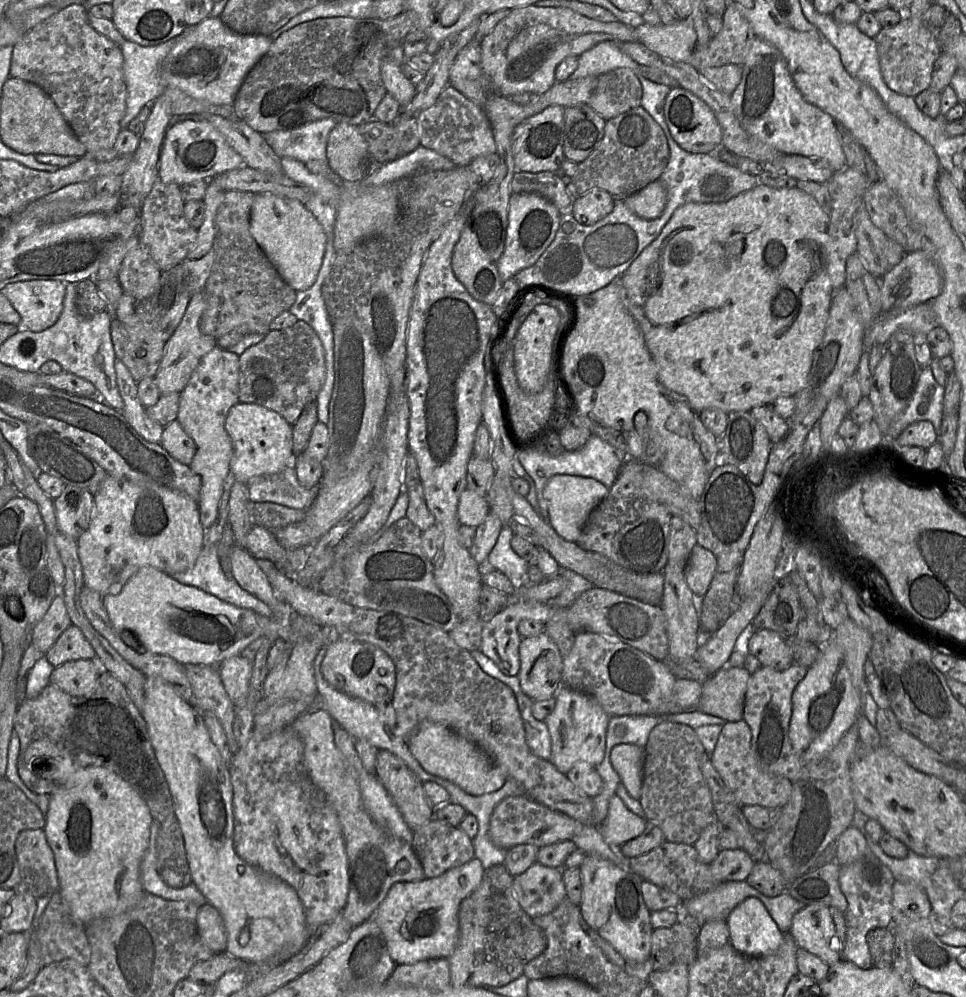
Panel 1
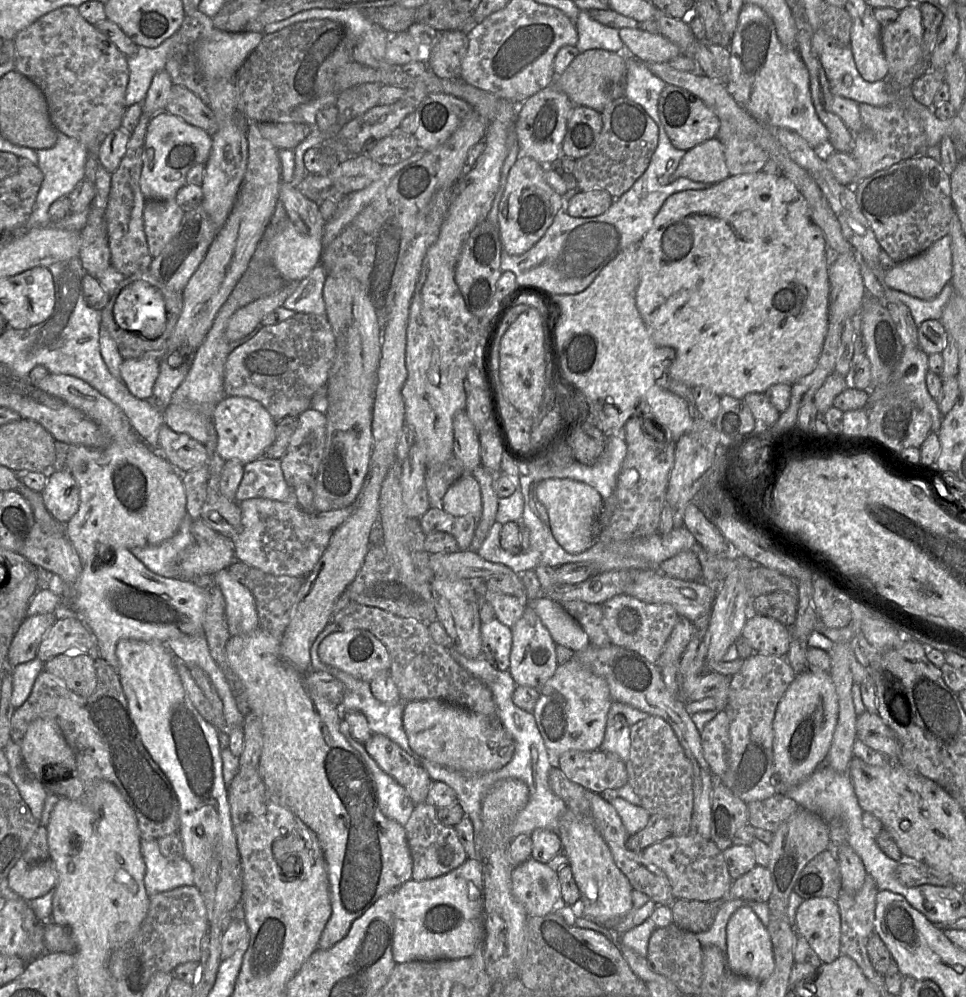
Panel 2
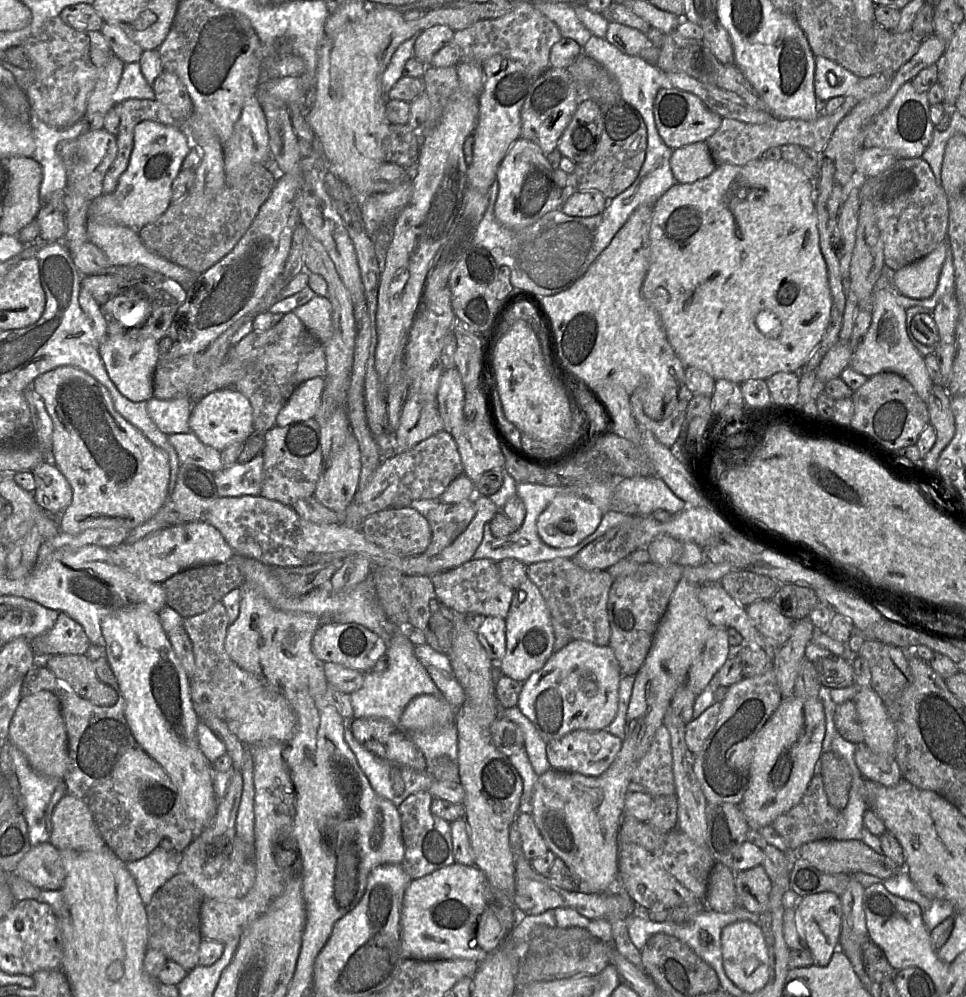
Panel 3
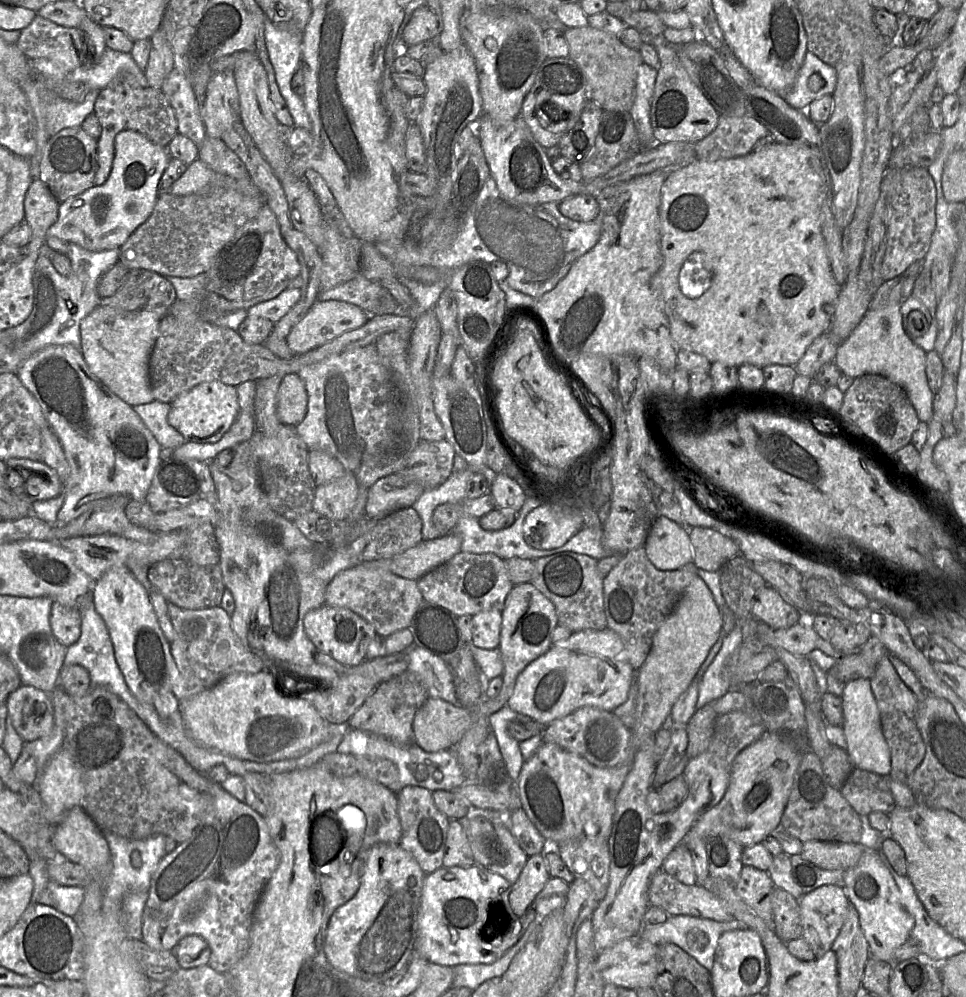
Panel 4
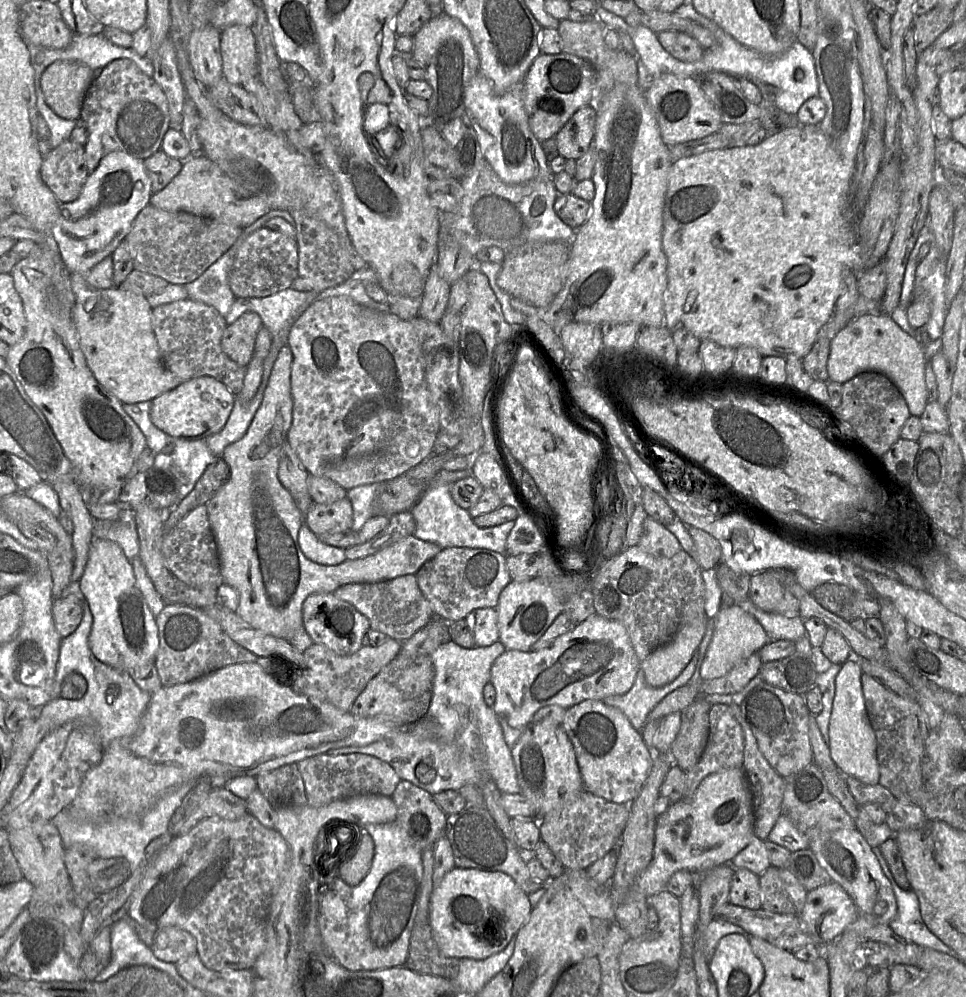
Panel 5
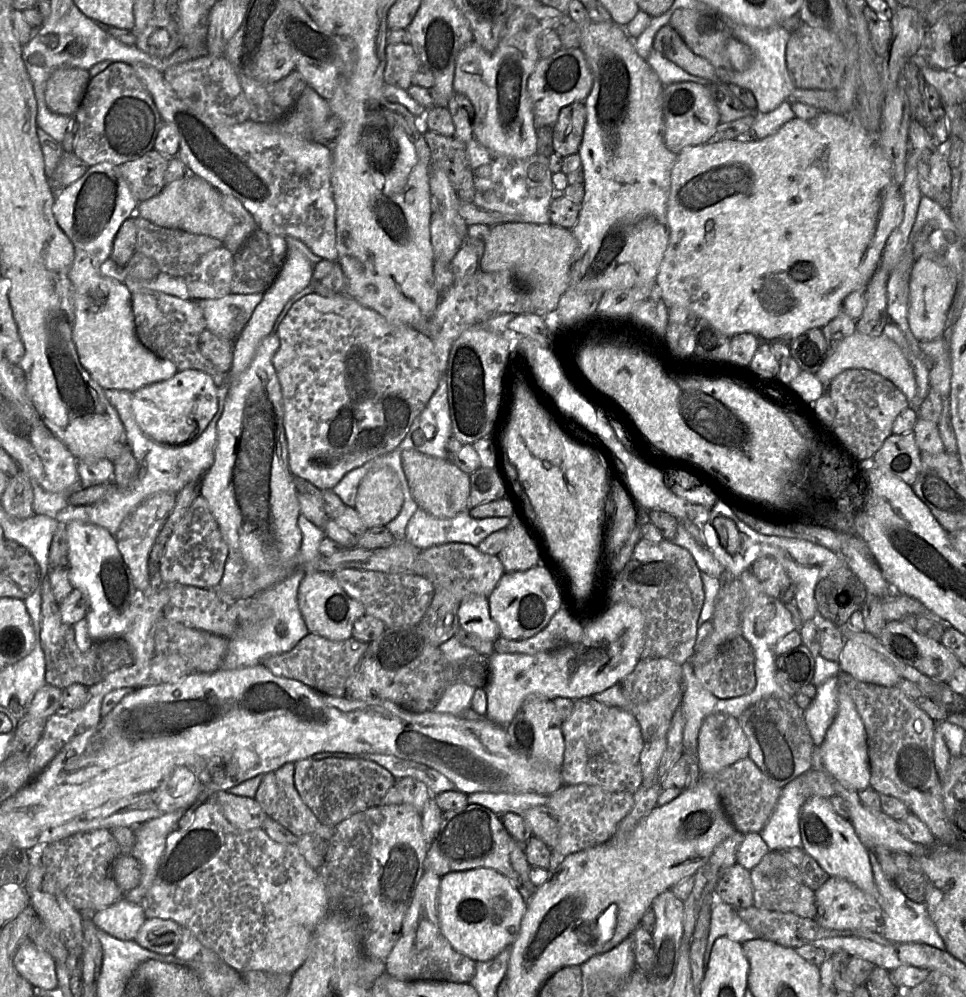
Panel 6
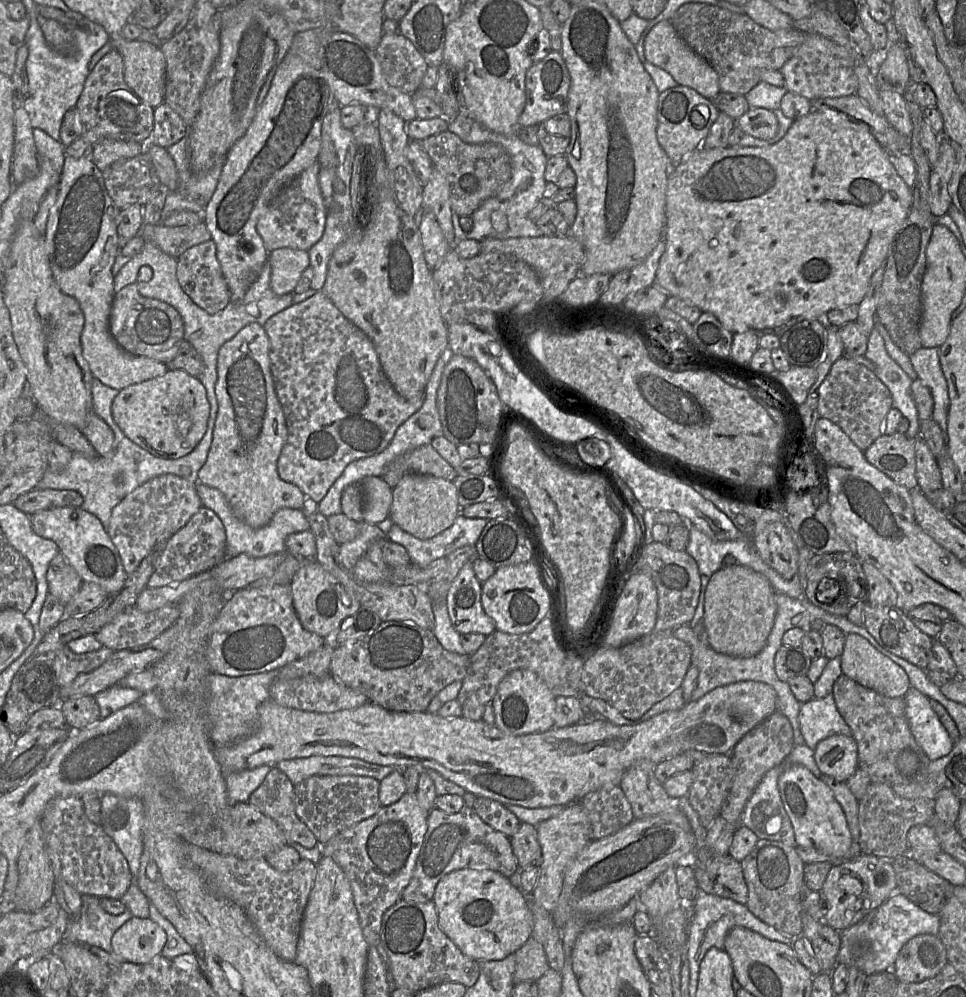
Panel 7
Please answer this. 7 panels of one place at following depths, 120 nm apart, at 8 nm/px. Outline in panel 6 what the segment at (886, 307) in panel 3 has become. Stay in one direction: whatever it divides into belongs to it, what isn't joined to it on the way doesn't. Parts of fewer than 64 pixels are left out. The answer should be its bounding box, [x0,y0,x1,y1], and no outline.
[816,331,917,407]

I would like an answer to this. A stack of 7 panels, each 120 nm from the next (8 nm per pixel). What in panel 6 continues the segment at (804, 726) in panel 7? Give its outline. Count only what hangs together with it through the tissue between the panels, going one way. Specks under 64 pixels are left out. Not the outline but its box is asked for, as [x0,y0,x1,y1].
[804,677,838,746]

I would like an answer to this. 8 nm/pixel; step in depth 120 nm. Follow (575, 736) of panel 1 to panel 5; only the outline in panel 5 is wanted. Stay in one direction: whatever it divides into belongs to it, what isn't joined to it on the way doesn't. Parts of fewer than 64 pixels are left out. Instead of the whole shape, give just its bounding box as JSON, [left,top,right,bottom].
[489,613,641,728]

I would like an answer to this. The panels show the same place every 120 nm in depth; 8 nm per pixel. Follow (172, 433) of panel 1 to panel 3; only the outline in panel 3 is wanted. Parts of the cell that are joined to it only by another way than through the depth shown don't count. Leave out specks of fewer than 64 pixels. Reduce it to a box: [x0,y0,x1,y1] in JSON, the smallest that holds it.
[168,432,223,473]

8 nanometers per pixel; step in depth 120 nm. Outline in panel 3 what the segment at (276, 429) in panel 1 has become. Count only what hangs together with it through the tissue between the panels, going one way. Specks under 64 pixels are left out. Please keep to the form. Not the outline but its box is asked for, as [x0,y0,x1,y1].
[189,388,254,452]

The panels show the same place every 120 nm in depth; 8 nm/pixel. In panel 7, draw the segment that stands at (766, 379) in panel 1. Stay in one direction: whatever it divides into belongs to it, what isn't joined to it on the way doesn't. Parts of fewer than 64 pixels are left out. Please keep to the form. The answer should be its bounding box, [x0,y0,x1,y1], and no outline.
[654,109,913,337]

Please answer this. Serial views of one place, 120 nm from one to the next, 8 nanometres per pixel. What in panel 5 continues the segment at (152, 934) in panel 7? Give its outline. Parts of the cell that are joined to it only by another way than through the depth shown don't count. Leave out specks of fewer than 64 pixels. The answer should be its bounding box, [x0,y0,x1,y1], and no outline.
[151,926,197,964]

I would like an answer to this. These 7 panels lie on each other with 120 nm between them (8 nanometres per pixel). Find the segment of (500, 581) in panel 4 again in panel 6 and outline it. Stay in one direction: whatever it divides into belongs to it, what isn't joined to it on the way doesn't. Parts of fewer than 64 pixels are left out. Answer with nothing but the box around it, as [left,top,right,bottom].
[411,543,505,601]

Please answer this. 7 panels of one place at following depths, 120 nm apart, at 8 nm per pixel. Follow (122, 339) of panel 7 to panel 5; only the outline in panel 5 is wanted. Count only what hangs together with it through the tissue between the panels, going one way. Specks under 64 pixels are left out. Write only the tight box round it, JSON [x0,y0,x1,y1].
[152,298,247,395]

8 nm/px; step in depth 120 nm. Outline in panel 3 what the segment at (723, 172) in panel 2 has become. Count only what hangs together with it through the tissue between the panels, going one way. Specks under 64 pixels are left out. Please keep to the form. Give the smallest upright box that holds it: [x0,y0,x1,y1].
[670,141,717,183]

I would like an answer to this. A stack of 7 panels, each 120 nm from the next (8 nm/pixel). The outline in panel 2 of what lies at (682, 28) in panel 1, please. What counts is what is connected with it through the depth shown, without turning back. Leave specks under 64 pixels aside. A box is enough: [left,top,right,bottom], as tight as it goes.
[618,28,680,63]

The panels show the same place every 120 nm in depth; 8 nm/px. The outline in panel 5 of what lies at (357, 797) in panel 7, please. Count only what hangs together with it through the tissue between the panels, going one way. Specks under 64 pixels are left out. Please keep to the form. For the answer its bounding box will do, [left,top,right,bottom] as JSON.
[297,755,400,807]

